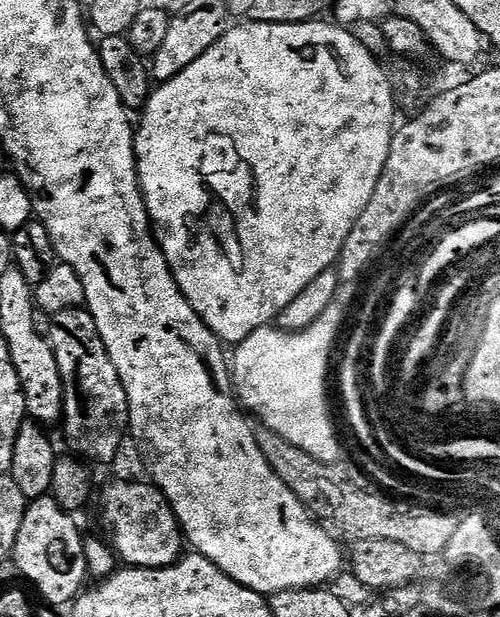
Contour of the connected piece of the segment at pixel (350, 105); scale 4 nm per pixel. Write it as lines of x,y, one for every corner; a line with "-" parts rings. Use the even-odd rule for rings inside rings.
316,19
314,21
302,21
296,25
270,25
269,23
247,21
242,23
243,25
237,26
236,29
235,26
228,28
223,37
217,39
217,43
213,43
213,47
209,47
209,51
205,51
205,55
201,55
201,59
193,59
193,63
189,63
189,67
185,67
185,71
181,71
173,79
156,84
152,88
147,104
141,110
143,118
137,121
137,128
135,129
135,166
139,172
139,186
143,189
143,202
147,204
147,213
151,217
151,228
155,235
155,242
163,249
171,273
175,276
175,282
179,284
179,290
185,295
185,299
193,307
193,311
197,311
197,315
214,331
220,342
231,347
249,339
249,335
253,335
253,331
268,328
278,318
279,313
285,311
285,307
289,307
289,303
293,303
293,299
297,299
297,295
301,295
301,291
305,291
305,287
309,287
309,283
313,283
313,279
317,279
317,275
321,275
321,271
332,268
338,262
339,252
343,250
345,239
349,239
349,231
353,231
361,211
365,211
365,207
369,207
369,199
373,199
373,191
377,191
381,171
385,171
385,163
389,159
391,135
397,128
395,89
391,86
386,71
379,66
382,65
380,58
371,54
368,46
364,43
362,45
351,34
354,32
350,28
340,27
335,23
326,25
325,22
326,20

